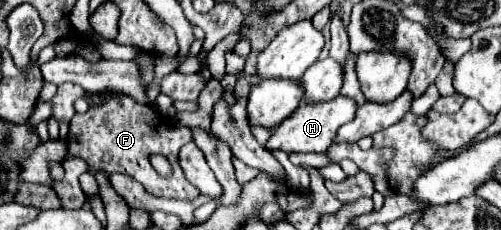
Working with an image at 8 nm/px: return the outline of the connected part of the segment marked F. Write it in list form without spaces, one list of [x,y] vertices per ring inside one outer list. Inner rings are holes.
[[[115,94],[111,96],[103,106],[91,108],[85,112],[85,116],[73,116],[67,136],[67,158],[81,158],[87,162],[89,172],[95,174],[103,170],[107,176],[119,172],[135,178],[143,184],[143,188],[153,196],[163,198],[177,198],[177,200],[195,200],[199,196],[199,190],[191,182],[187,182],[179,162],[177,154],[183,144],[191,140],[189,128],[175,128],[159,114],[153,112],[151,106],[139,104],[133,98]],[[151,154],[163,154],[169,158],[173,166],[173,174],[169,178],[163,178],[155,172],[155,168],[149,164]]]

